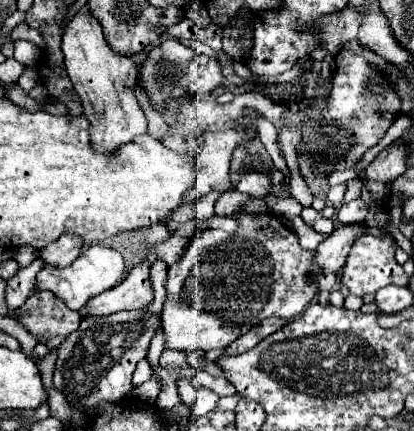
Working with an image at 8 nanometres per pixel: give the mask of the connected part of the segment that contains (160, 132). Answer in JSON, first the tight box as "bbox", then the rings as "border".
{"bbox":[134,87,170,139],"border":[[[134,87],[134,95],[136,95],[136,99],[140,101],[140,107],[142,107],[142,111],[144,111],[146,119],[148,119],[148,133],[154,135],[156,139],[158,139],[158,137],[164,137],[164,135],[170,131],[170,127],[166,125],[164,117],[150,107],[148,97],[146,97],[146,93],[144,93],[140,87]]]}

